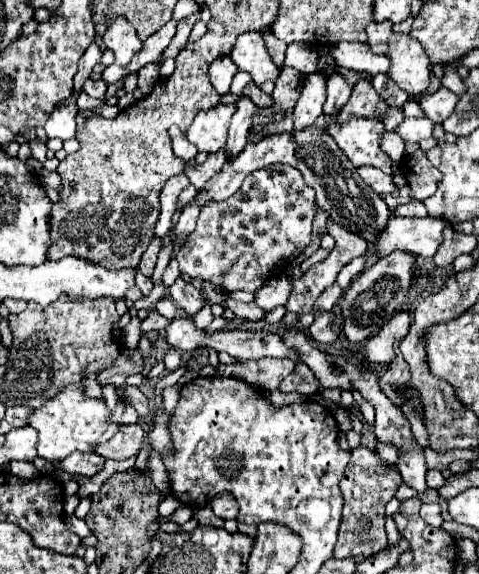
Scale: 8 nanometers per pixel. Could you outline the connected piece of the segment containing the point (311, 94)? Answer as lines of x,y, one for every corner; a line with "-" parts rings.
311,72
305,78
303,90
301,90
301,98
295,104
293,116
295,116
295,124
293,130
303,130
307,126
311,126
315,122
315,118
323,112
323,104
325,104
325,74
323,72

